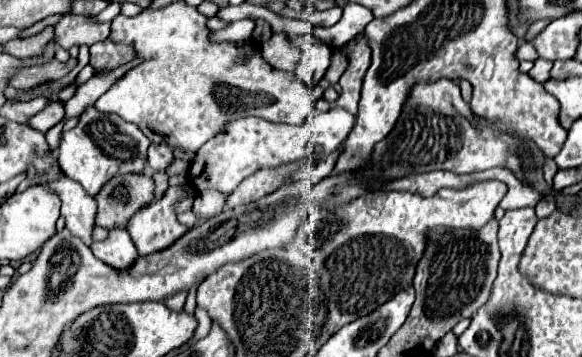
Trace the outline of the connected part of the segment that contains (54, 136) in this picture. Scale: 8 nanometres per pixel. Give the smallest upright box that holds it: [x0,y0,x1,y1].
[46,119,66,151]

